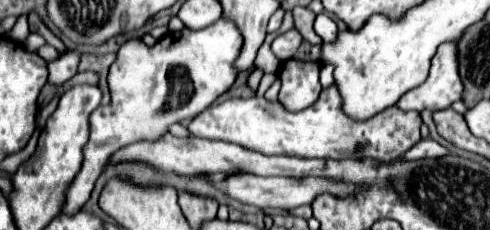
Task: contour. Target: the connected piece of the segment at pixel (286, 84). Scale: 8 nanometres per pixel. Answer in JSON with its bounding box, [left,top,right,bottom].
[278,57,322,113]

